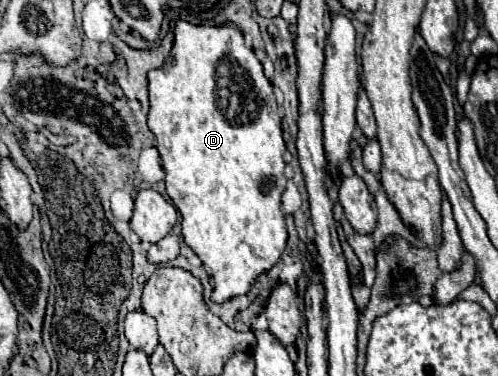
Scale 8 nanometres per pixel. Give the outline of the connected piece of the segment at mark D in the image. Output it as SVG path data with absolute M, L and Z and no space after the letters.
M180 19L174 27L170 57L162 67L148 73L148 91L148 127L156 137L156 147L166 171L166 191L184 219L184 241L214 277L212 301L222 303L234 295L242 295L260 273L268 271L280 259L288 239L280 211L280 197L286 187L286 163L282 159L286 145L272 83L236 23L228 21L208 27Z

